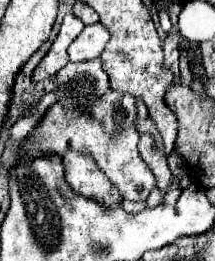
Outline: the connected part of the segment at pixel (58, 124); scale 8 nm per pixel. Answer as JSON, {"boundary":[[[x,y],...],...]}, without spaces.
{"boundary":[[[54,104],[48,108],[42,122],[36,126],[32,136],[24,142],[24,148],[40,148],[46,154],[62,154],[66,150],[78,150],[90,154],[102,172],[118,186],[124,200],[146,201],[150,190],[156,186],[154,174],[144,164],[138,154],[138,132],[134,126],[120,130],[120,134],[104,134],[104,124],[92,118],[90,114],[64,108],[62,104]]]}

